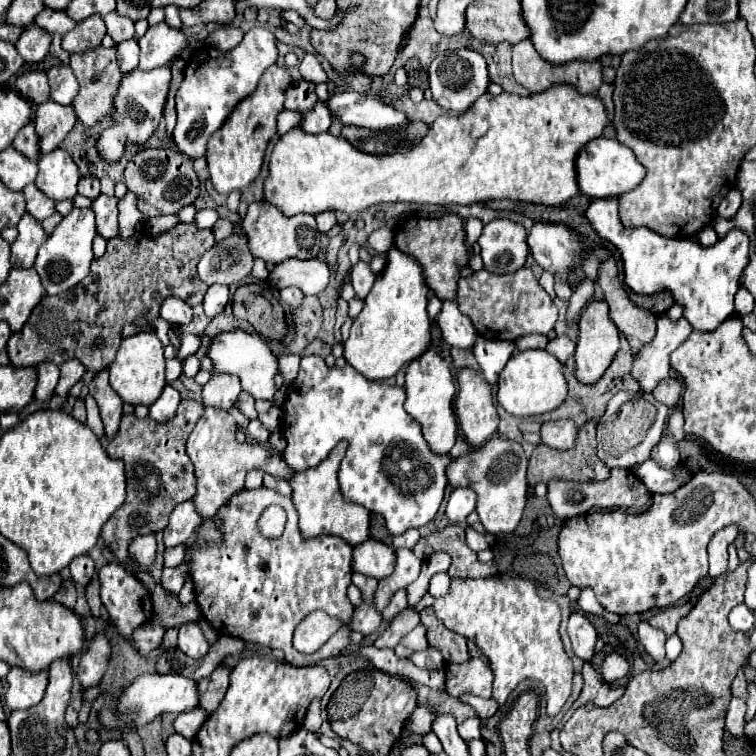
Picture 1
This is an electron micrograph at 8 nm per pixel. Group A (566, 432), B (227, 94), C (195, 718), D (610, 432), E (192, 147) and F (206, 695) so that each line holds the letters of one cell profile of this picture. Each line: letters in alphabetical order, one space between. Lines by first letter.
A
B E
C
D
F

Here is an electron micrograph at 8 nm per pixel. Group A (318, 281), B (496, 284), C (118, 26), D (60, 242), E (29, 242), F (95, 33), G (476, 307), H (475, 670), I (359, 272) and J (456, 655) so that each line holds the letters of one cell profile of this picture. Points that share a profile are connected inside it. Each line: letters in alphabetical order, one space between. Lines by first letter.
A
B G
C
D
E
F
H
I
J

